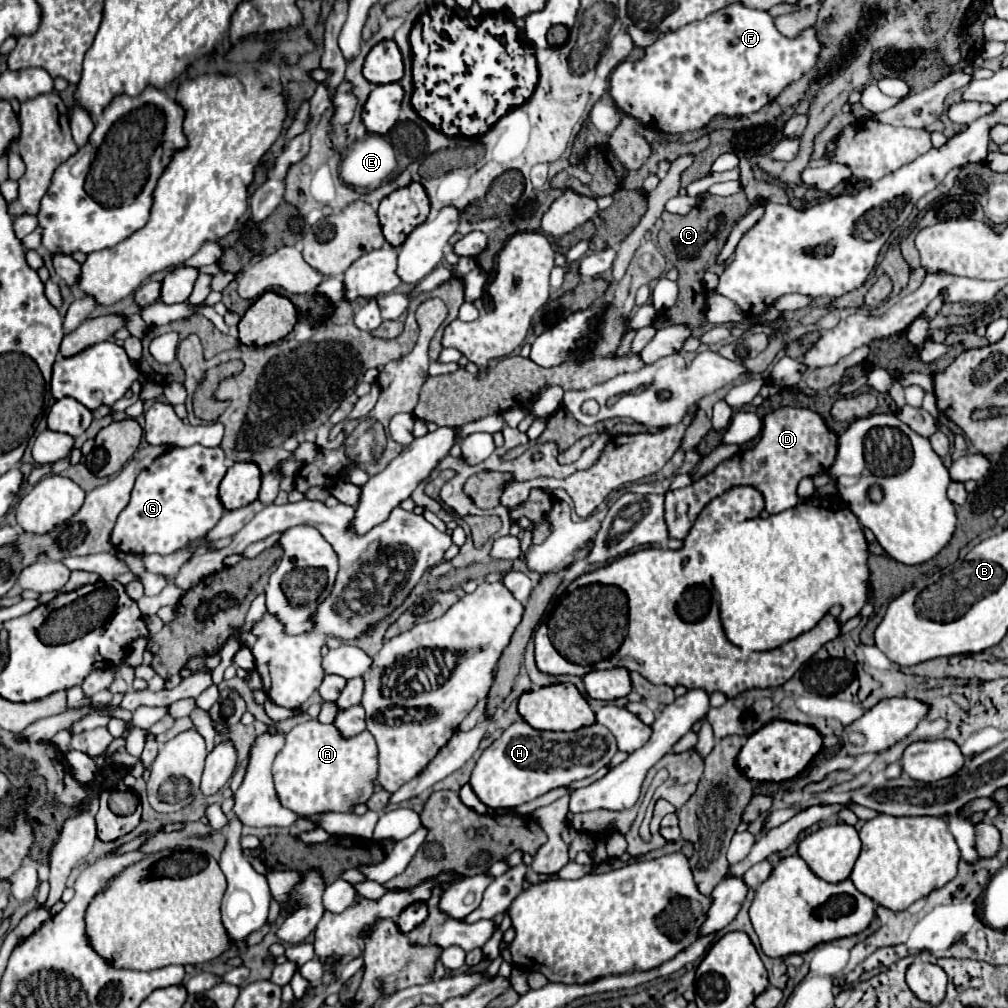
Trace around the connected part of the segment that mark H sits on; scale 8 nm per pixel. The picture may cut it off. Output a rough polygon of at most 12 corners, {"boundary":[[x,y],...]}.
{"boundary":[[523,719],[489,745],[471,787],[513,809],[595,775],[617,753],[599,723]]}

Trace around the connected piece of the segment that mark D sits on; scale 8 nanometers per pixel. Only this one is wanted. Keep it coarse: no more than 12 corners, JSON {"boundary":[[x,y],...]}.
{"boundary":[[781,407],[757,445],[665,493],[671,539],[737,485],[765,511],[799,503],[803,477],[827,473],[837,435],[819,413]]}

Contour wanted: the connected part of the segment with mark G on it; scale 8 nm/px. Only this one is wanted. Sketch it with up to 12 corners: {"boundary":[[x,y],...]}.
{"boundary":[[221,447],[169,449],[137,477],[113,545],[169,555],[225,513]]}

